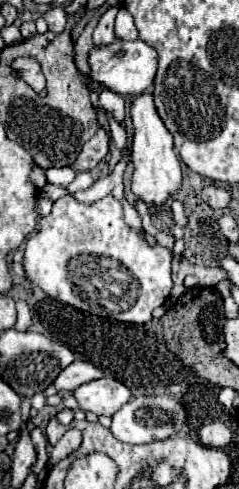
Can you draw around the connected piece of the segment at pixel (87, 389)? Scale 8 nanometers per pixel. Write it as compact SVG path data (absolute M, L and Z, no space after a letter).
M99 378L79 386L73 396L83 412L95 412L97 416L113 416L129 398L131 392L115 378Z

